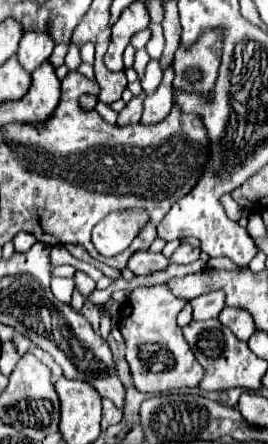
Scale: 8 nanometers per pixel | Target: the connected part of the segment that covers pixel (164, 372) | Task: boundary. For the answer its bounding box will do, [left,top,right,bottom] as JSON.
[120,283,204,393]

